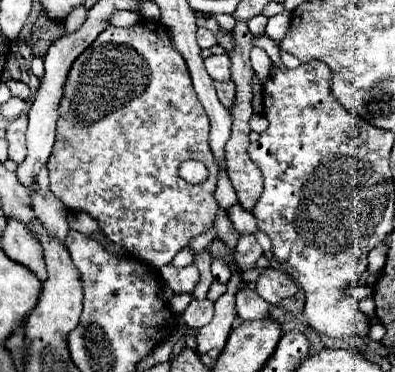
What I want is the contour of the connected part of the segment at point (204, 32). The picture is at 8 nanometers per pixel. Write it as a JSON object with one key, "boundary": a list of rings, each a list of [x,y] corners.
{"boundary":[[[199,28],[197,30],[197,42],[199,42],[199,48],[211,48],[215,46],[215,36],[207,30],[207,28]]]}

